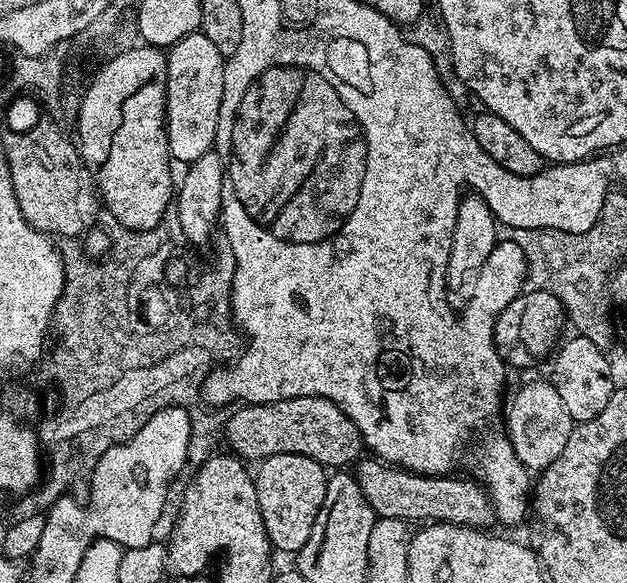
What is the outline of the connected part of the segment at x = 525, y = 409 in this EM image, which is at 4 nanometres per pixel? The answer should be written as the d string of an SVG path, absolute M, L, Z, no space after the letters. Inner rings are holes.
M551 380L526 382L513 397L511 394L506 417L507 413L508 442L514 447L514 455L522 459L528 470L543 471L550 467L550 463L554 463L554 459L558 459L558 455L562 455L562 450L566 448L566 439L570 439L574 422L570 411L566 411L565 405L562 404L558 391L552 386Z

